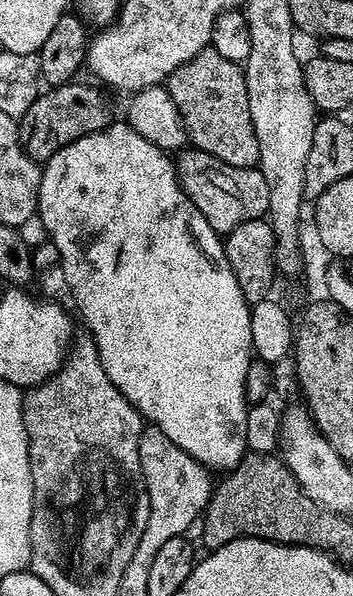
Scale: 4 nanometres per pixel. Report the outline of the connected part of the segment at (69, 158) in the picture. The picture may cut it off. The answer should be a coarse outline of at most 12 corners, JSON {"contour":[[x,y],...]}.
{"contour":[[126,121],[37,211],[105,376],[208,471],[248,453],[251,306]]}

